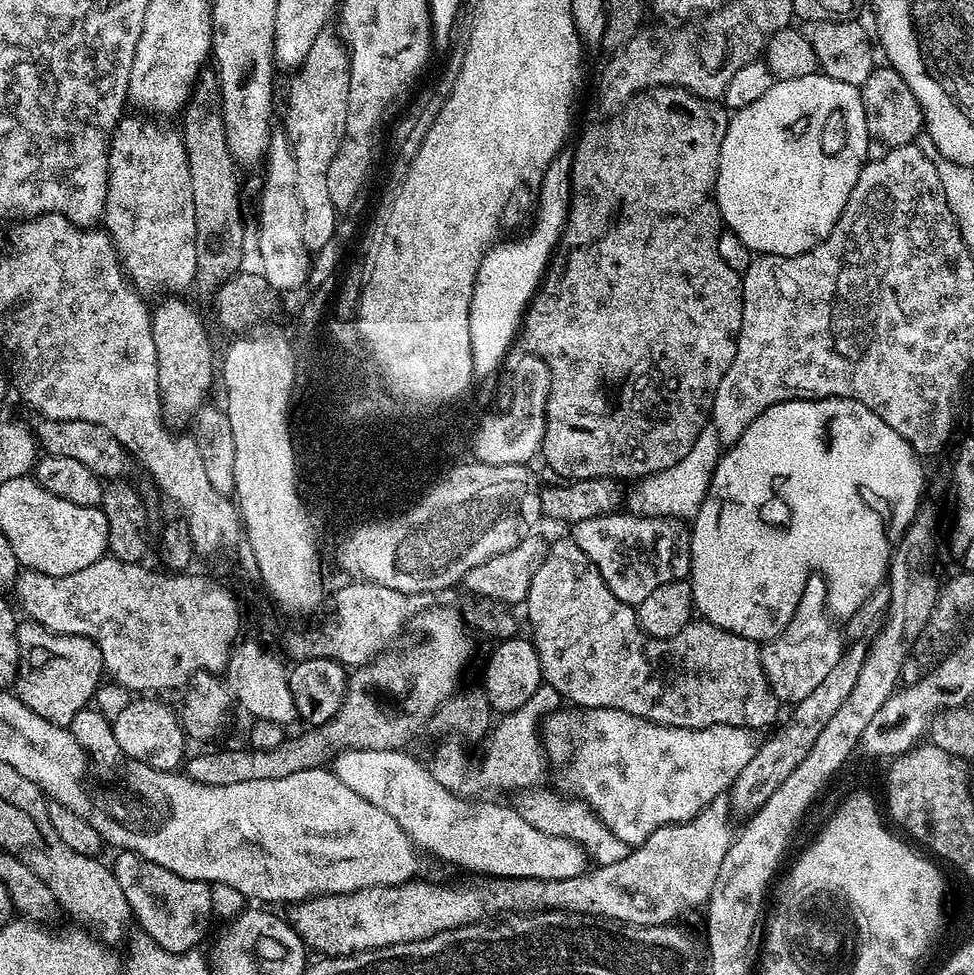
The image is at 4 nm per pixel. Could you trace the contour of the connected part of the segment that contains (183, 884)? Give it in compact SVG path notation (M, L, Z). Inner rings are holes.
M124 850L114 863L118 886L126 894L126 902L132 907L135 923L140 923L145 933L151 935L158 946L167 952L191 952L208 932L208 923L214 920L210 887L202 880L187 880L166 866L150 862L139 852Z

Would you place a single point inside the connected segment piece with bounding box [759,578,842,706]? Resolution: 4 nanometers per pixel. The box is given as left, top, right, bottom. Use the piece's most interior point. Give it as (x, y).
(808, 648)

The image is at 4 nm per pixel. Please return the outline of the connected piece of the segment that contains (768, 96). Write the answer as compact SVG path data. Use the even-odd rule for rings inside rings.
M813 74L792 80L776 80L770 86L770 90L766 90L766 94L758 98L758 102L739 109L728 121L726 138L722 142L720 151L720 176L716 180L715 195L716 204L720 208L720 219L726 225L727 231L739 239L752 254L797 256L803 252L809 252L811 248L818 246L828 237L830 230L834 230L867 161L868 139L866 114L862 110L862 98L857 85L838 82L823 74Z

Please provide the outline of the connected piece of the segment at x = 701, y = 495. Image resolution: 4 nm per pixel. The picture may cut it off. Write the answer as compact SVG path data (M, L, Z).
M711 427L704 428L702 434L698 434L698 442L690 446L690 454L682 458L674 466L670 466L661 472L654 472L650 476L643 477L639 481L640 489L636 492L636 504L639 515L654 516L657 518L677 518L676 516L695 517L696 511L702 506L702 502L708 493L708 487L712 481L712 472L716 468L719 459L718 441L716 433Z

